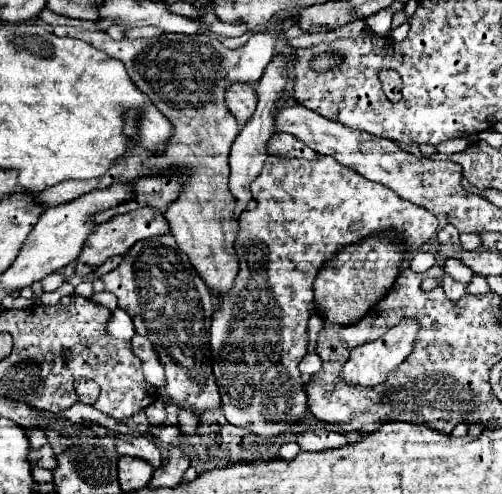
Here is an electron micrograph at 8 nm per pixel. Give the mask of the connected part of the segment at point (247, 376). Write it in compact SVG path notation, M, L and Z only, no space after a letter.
M268 156L250 190L258 206L240 214L240 228L234 242L240 272L230 292L220 298L214 310L210 350L226 420L264 440L272 440L306 412L306 392L298 362L308 352L308 316L316 310L312 282L318 270L344 246L376 232L396 232L412 256L436 234L438 218L426 208L402 200L388 186L370 182L354 170L344 168L332 156L320 156L312 162Z

